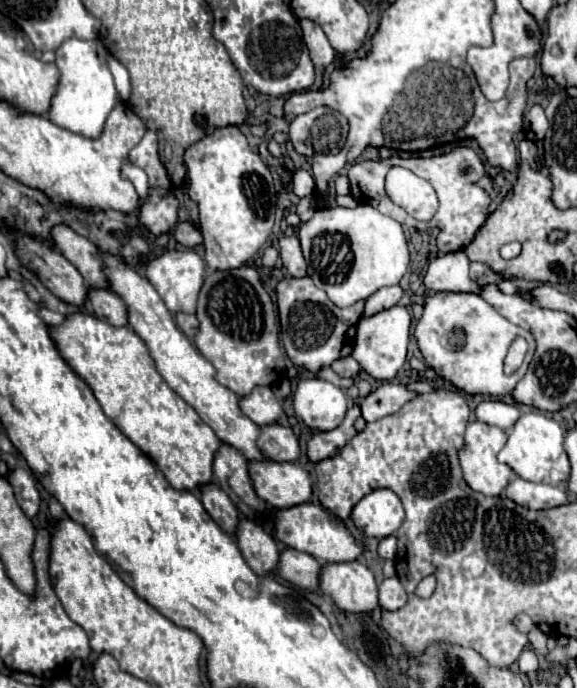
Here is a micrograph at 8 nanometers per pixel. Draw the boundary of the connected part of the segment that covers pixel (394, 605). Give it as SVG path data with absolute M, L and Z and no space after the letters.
M387 578L379 584L379 606L383 610L399 610L405 606L407 594L397 578Z

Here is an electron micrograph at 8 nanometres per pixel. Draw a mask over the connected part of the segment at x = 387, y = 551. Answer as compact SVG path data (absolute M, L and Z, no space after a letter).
M387 536L379 542L379 556L381 558L395 558L397 552L397 538L395 536Z

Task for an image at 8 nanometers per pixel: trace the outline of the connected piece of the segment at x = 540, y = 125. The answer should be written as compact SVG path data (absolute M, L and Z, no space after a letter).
M533 104L529 108L529 112L525 114L525 124L523 124L523 132L525 138L531 142L543 140L545 132L549 129L549 121L545 116L545 110L539 104Z

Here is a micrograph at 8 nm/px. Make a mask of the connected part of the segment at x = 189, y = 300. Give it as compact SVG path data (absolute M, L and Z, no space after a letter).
M169 250L169 252L149 260L147 268L145 268L147 280L155 286L155 290L163 298L165 306L173 314L177 314L177 312L195 314L197 296L203 286L203 274L205 274L205 262L193 250Z

